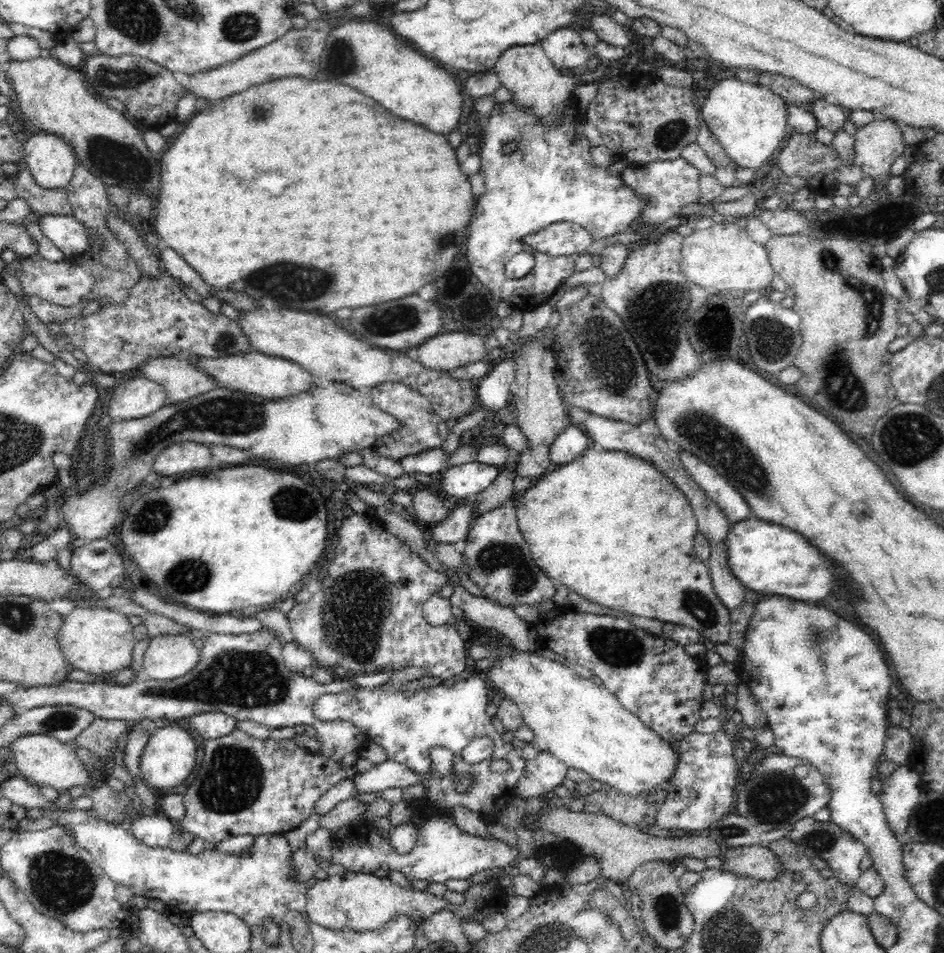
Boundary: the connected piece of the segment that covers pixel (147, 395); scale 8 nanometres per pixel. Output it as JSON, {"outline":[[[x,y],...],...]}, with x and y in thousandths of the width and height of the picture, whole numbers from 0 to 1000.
{"outline":[[[153,396],[138,397],[121,406],[114,437],[135,442],[150,439],[176,425],[174,406]]]}

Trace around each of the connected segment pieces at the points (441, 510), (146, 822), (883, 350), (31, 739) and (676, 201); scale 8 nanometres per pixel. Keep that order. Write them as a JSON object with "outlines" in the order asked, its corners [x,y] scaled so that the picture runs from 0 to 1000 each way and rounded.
{"outlines":[[[[445,510],[433,516],[441,544],[460,550],[468,548],[478,538],[470,532],[469,522],[459,513]]],[[[150,854],[133,869],[149,887],[159,891],[178,889],[184,874],[185,863],[175,854]]],[[[849,247],[816,248],[810,257],[811,263],[825,290],[841,305],[840,324],[849,334],[847,349],[850,363],[840,383],[850,390],[842,403],[847,416],[858,418],[869,430],[883,437],[886,443],[900,449],[900,453],[909,453],[909,458],[917,458],[924,453],[926,445],[932,437],[945,426],[945,413],[941,413],[942,391],[936,375],[941,370],[941,362],[949,355],[949,347],[954,340],[951,336],[953,317],[936,303],[936,292],[930,277],[930,270],[923,263],[917,264],[907,250],[859,250]]],[[[31,770],[15,775],[7,785],[15,794],[18,809],[30,821],[41,825],[55,825],[61,831],[83,824],[90,827],[91,823],[95,823],[96,805],[87,802],[75,780],[66,780],[49,770]]],[[[720,165],[715,167],[699,167],[683,173],[667,173],[656,183],[658,188],[680,205],[685,218],[672,233],[674,238],[695,238],[710,229],[720,228],[722,217],[728,214],[739,213],[742,208],[740,178],[733,174],[727,167]]]]}

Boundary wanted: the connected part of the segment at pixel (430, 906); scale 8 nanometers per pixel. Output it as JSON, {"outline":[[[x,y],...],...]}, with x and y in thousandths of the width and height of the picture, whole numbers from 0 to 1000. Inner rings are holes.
{"outline":[[[365,915],[364,919],[337,922],[324,936],[323,960],[328,969],[352,976],[400,976],[422,961],[431,961],[446,969],[445,963],[453,963],[477,950],[468,940],[462,940],[444,933],[430,933],[413,924],[411,919],[398,920],[394,916]]]}

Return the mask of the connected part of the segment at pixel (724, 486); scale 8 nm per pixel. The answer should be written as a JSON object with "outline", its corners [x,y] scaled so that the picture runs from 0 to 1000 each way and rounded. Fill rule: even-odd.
{"outline":[[[719,470],[719,480],[727,495],[767,536],[773,550],[793,545],[797,541],[798,537],[792,528],[788,526],[788,522],[774,508],[771,508],[771,505],[756,490],[739,480],[733,478],[733,475],[725,474],[722,470]]]}

